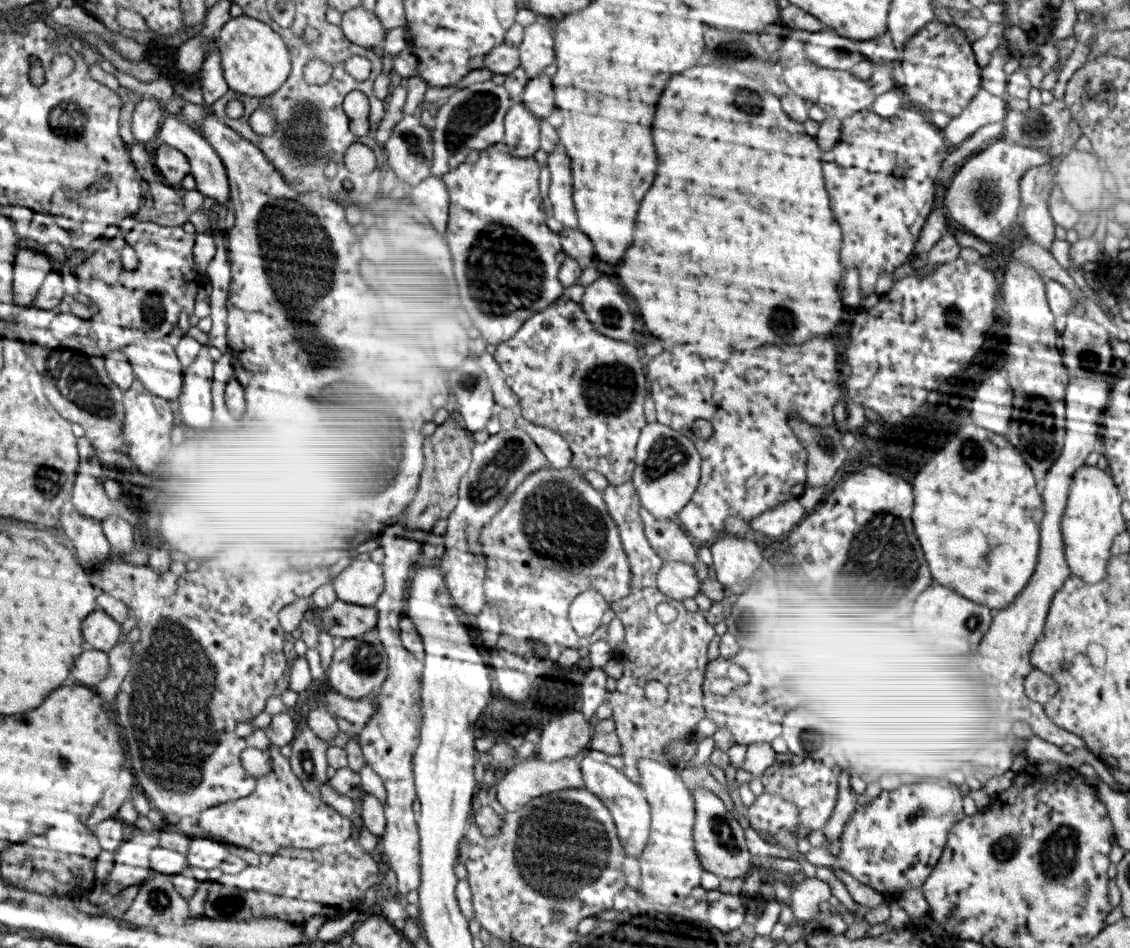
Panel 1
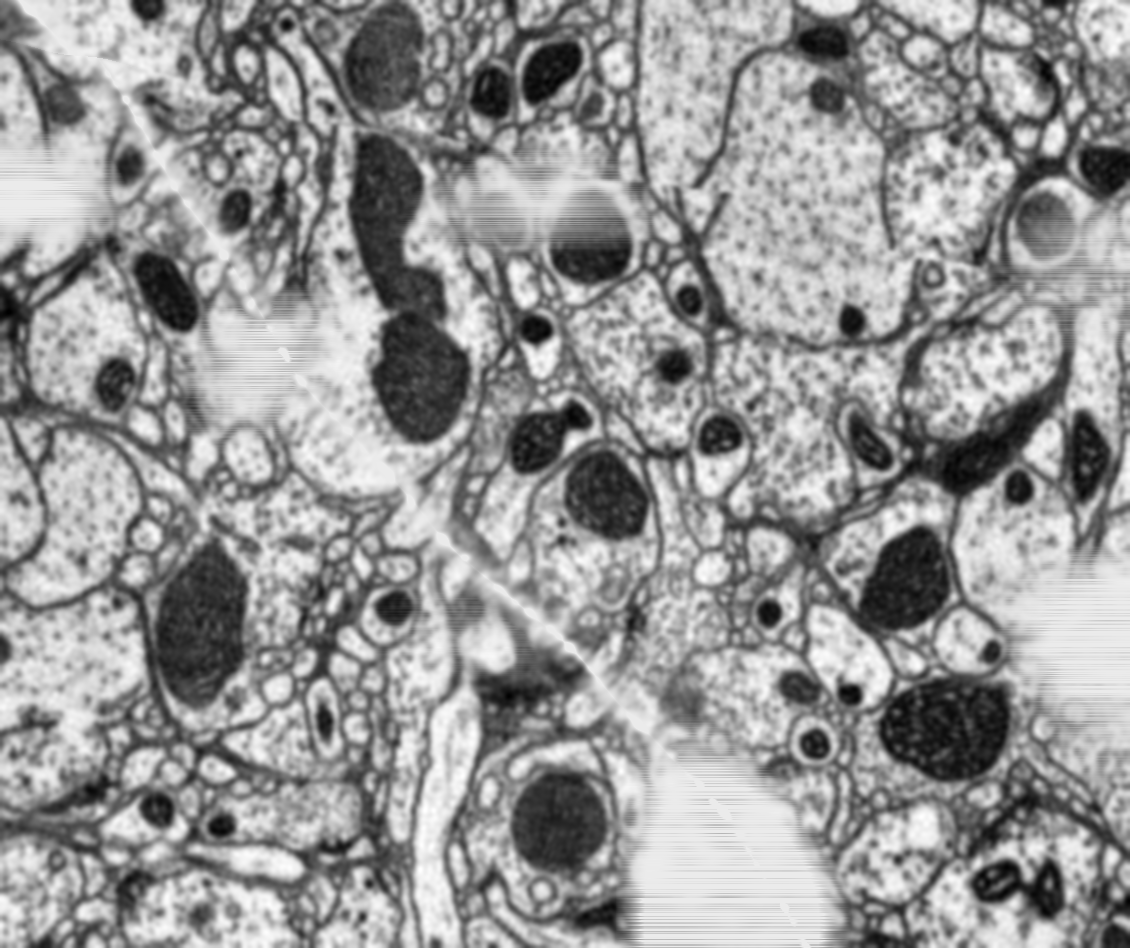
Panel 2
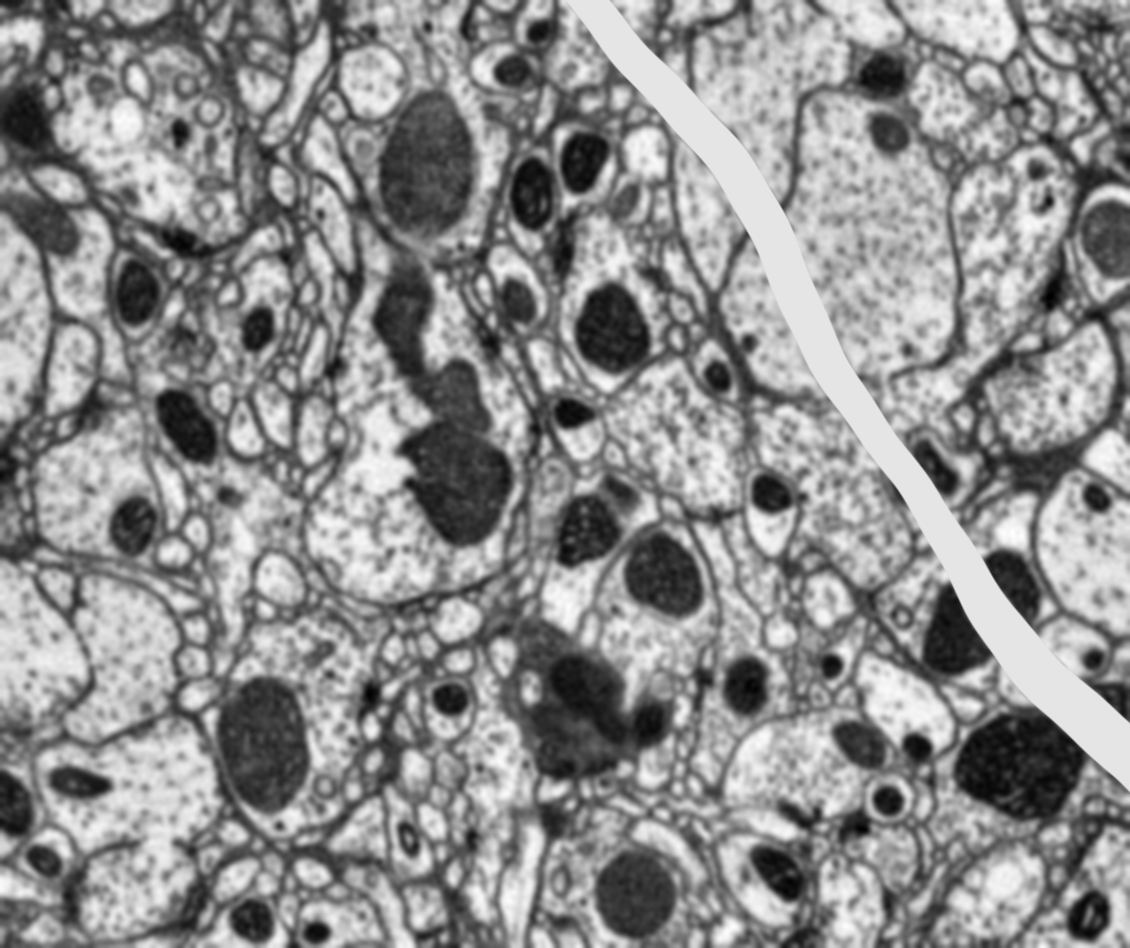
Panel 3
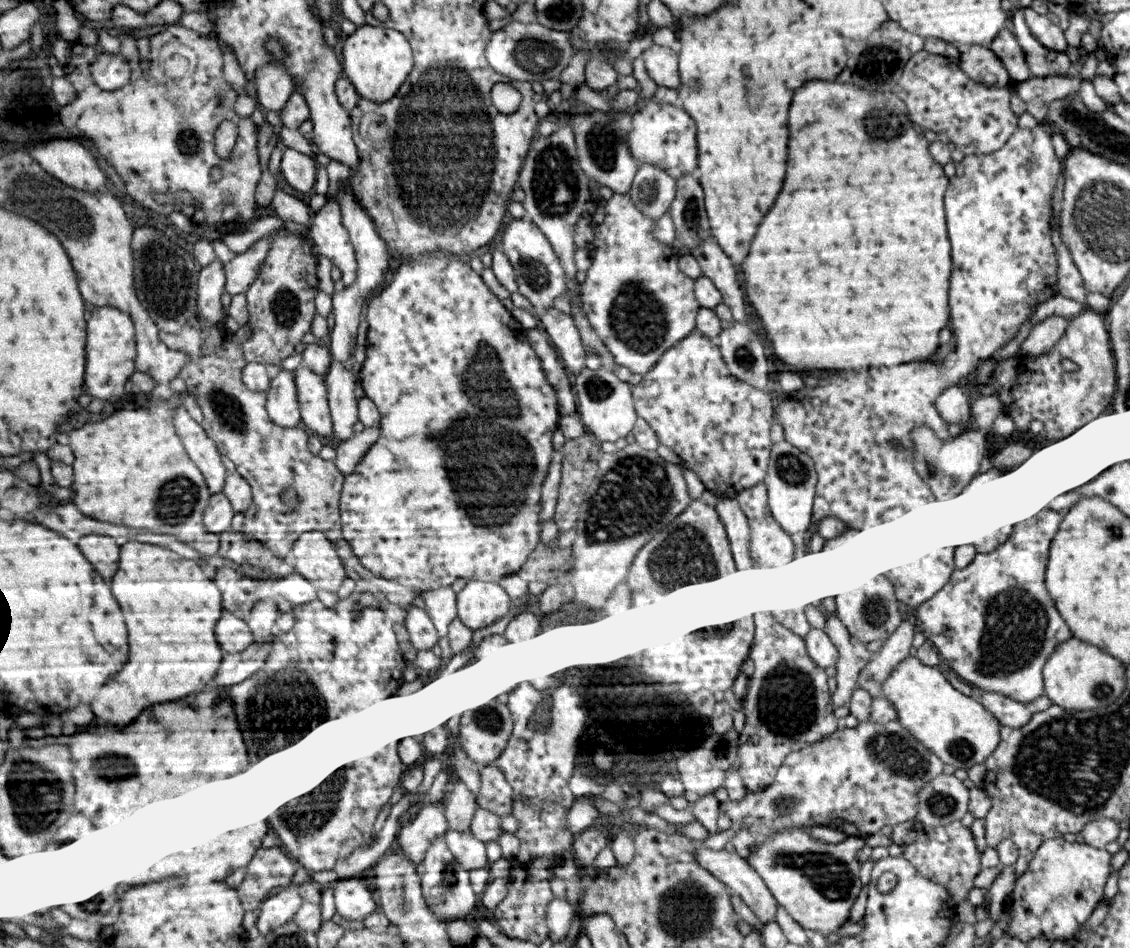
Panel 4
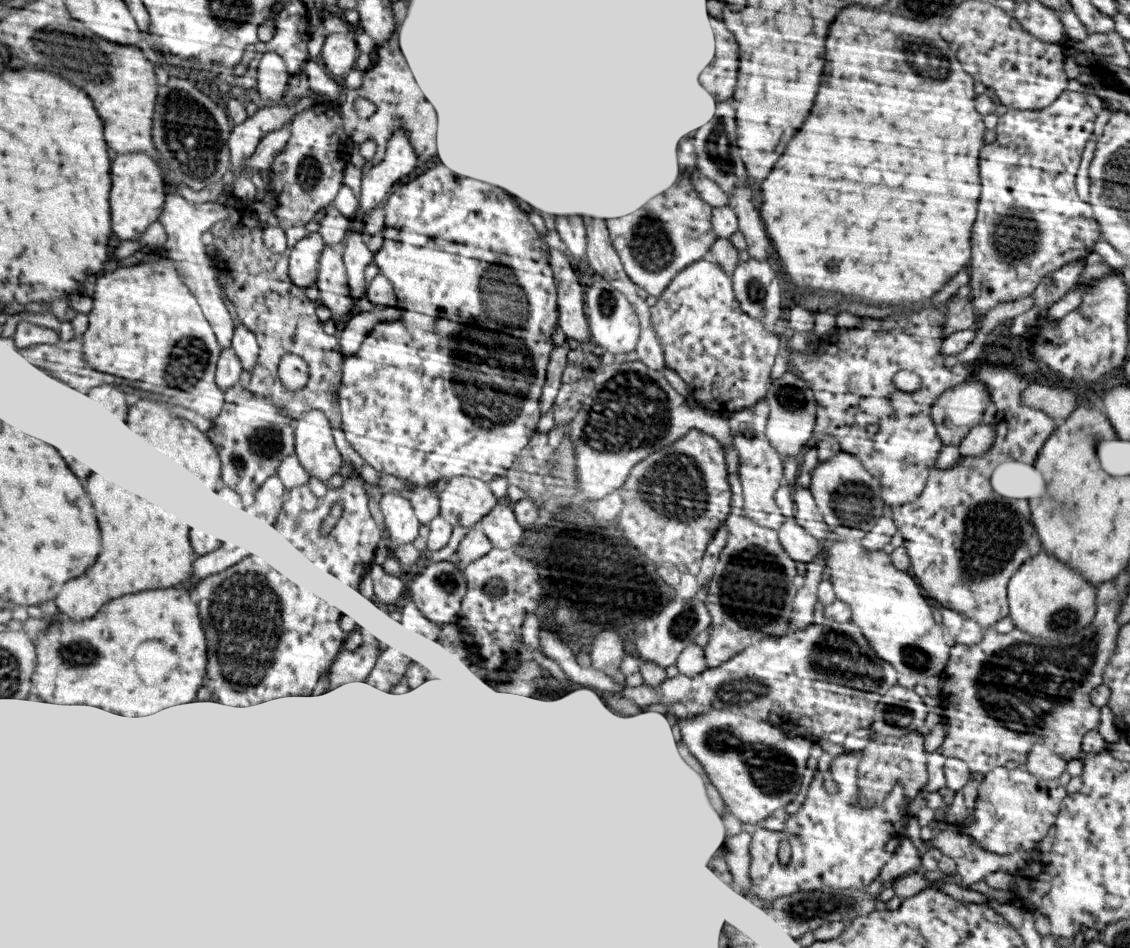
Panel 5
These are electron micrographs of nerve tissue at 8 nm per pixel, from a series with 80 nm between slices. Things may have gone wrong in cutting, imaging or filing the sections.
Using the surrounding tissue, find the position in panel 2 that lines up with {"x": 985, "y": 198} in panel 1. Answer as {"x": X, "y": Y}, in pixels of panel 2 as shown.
{"x": 1045, "y": 232}

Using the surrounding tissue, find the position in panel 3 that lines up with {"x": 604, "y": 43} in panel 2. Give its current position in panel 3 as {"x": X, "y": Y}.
{"x": 635, "y": 129}

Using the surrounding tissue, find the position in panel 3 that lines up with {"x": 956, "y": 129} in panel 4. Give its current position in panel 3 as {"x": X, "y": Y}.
{"x": 961, "y": 139}

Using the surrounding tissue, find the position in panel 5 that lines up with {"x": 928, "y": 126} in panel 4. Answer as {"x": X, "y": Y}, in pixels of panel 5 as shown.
{"x": 971, "y": 74}

